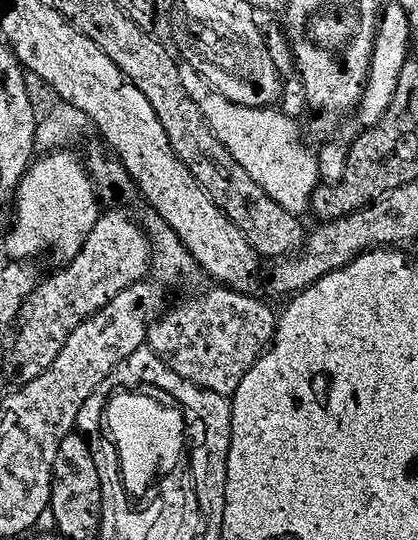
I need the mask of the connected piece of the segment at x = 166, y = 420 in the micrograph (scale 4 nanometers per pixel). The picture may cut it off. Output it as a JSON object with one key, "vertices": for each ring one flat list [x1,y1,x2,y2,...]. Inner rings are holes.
{"vertices":[[142,348,131,352,111,371,87,396,87,400,81,405,81,411,77,417,76,429,84,435,89,442,91,456,94,457,95,467,98,469,99,484,102,493,109,493,113,487,119,486,119,473,116,472,116,448,121,446,121,462,125,462,125,482,129,482,129,502,133,502,133,482,153,482,153,486,145,486,145,494,137,490,137,502,133,502,133,514,135,518,143,506,157,506,165,496,165,484,161,480,165,477,167,482,191,482,191,486,197,486,195,478,195,452,201,446,207,446,207,422,213,422,213,426,229,426,230,399,223,394,216,394,207,389,200,391,199,405,201,411,195,414,195,418,181,426,179,414,173,404,169,404,169,394,159,394,159,387,175,388,180,383,180,378,169,365,162,360,156,352,148,348],[107,412,107,420,101,419,101,413],[105,429,109,429,112,437]]}

